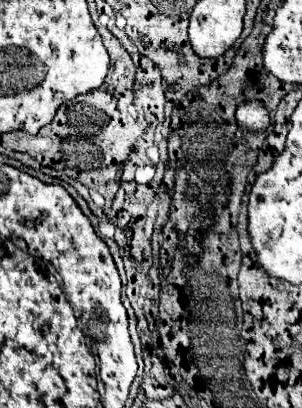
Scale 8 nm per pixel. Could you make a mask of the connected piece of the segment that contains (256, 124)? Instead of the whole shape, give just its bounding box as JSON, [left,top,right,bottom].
[236,101,270,132]

